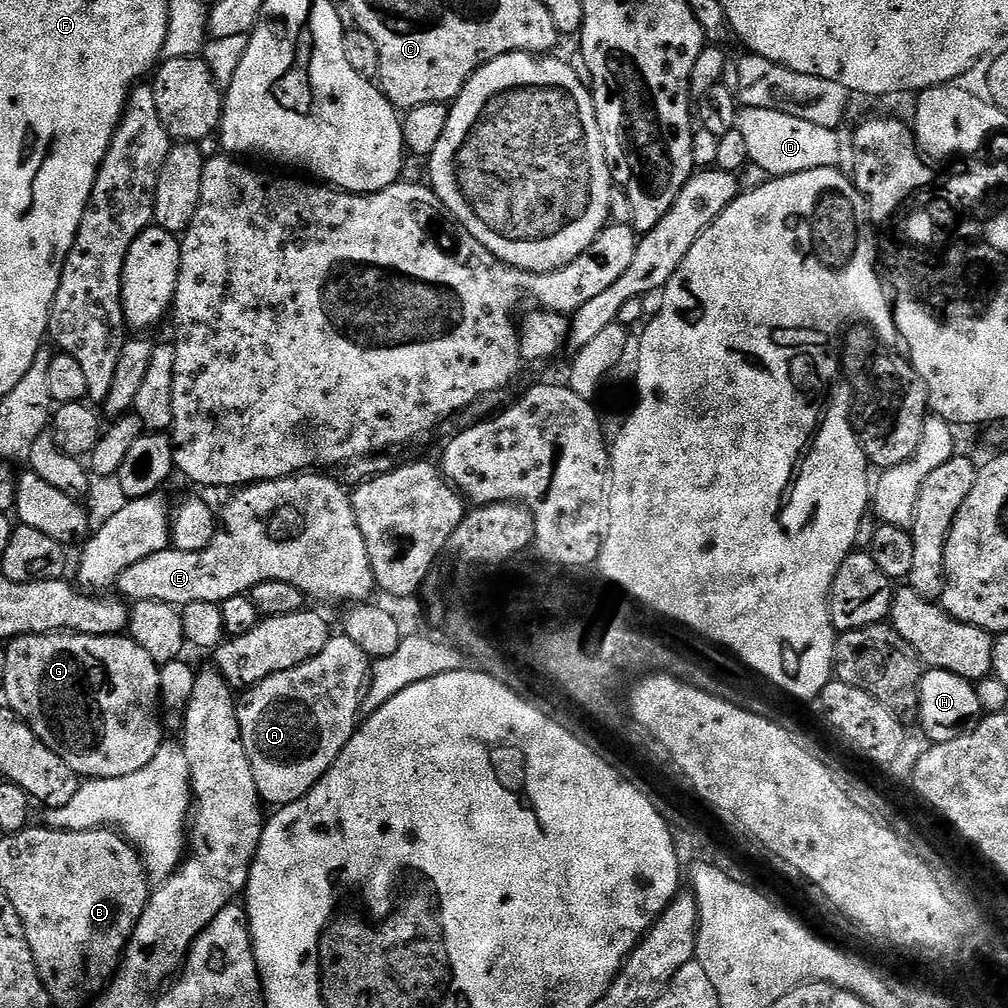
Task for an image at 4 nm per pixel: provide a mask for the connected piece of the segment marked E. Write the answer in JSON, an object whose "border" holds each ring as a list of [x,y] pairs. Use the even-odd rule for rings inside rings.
{"border":[[[297,474],[281,480],[264,480],[260,484],[249,484],[239,489],[233,495],[236,497],[225,506],[224,513],[222,511],[219,513],[218,527],[210,546],[197,552],[177,552],[175,550],[159,552],[158,554],[150,554],[150,558],[142,558],[142,562],[134,562],[134,566],[130,566],[120,575],[118,581],[119,595],[128,602],[149,600],[150,602],[166,602],[177,606],[183,606],[190,602],[210,602],[221,605],[226,598],[248,594],[259,583],[281,580],[282,582],[290,582],[290,586],[298,586],[298,590],[302,590],[305,597],[308,598],[317,596],[320,600],[333,600],[336,604],[344,604],[343,606],[355,606],[361,602],[371,601],[373,599],[372,592],[377,591],[377,586],[370,566],[370,554],[366,550],[366,538],[362,538],[362,530],[358,530],[358,518],[354,518],[354,506],[349,489],[343,483],[340,485],[338,481],[331,480],[328,476],[331,475]]]}

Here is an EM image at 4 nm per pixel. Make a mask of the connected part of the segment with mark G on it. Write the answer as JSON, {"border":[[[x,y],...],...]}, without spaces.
{"border":[[[47,632],[37,636],[17,636],[6,648],[6,682],[2,686],[2,692],[8,699],[5,700],[7,707],[14,709],[16,715],[31,726],[34,734],[38,734],[38,738],[42,738],[42,742],[46,742],[46,746],[50,746],[50,750],[54,750],[54,754],[58,754],[58,758],[62,758],[62,762],[66,762],[66,766],[70,766],[70,770],[74,770],[81,778],[122,778],[126,774],[142,770],[142,766],[150,766],[158,750],[166,743],[164,724],[160,721],[160,670],[161,665],[156,664],[154,658],[150,658],[150,654],[146,654],[146,650],[142,650],[142,646],[138,646],[138,642],[134,642],[127,634],[87,636],[81,632]]]}

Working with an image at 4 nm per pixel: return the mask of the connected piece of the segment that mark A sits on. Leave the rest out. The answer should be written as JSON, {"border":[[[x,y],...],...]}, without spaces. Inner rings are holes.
{"border":[[[337,634],[305,664],[282,670],[243,693],[236,709],[240,741],[246,746],[250,770],[254,770],[254,786],[258,786],[258,794],[265,805],[283,806],[301,800],[328,773],[357,730],[362,716],[364,689],[368,687],[369,679],[370,658],[362,646],[350,642],[346,635]]]}

